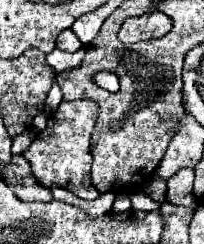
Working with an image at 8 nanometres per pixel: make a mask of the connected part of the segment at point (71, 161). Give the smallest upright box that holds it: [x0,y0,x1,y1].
[22,100,98,188]

